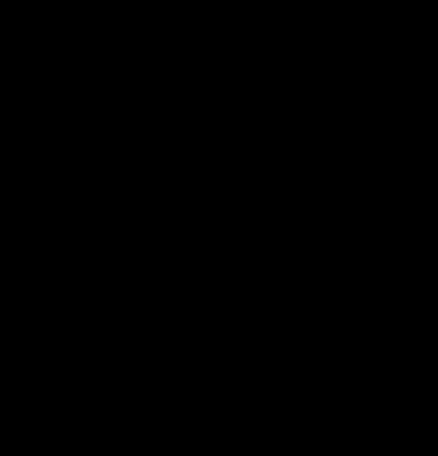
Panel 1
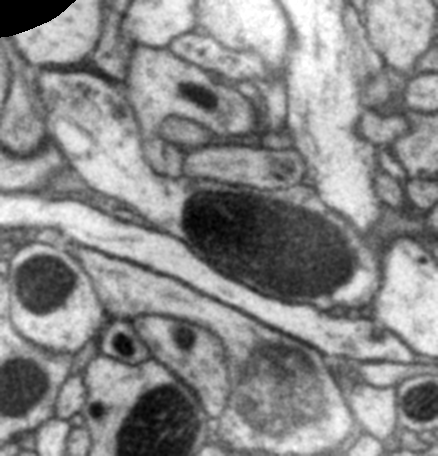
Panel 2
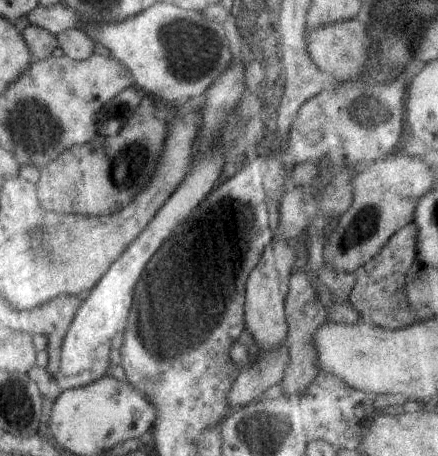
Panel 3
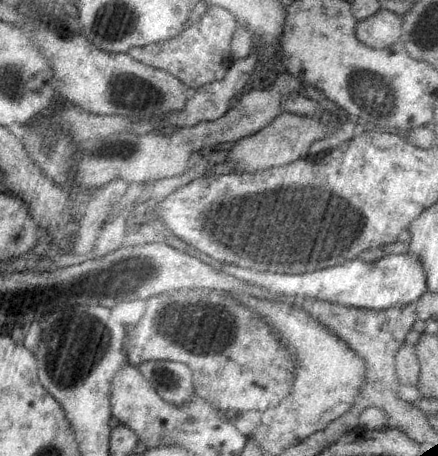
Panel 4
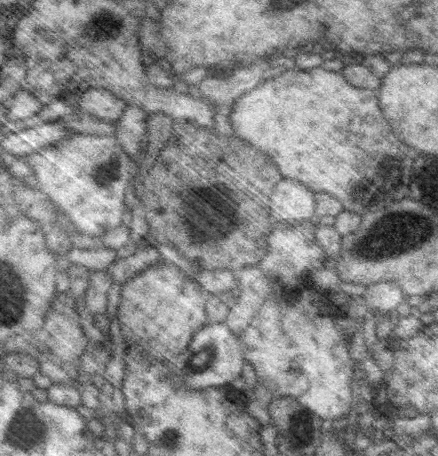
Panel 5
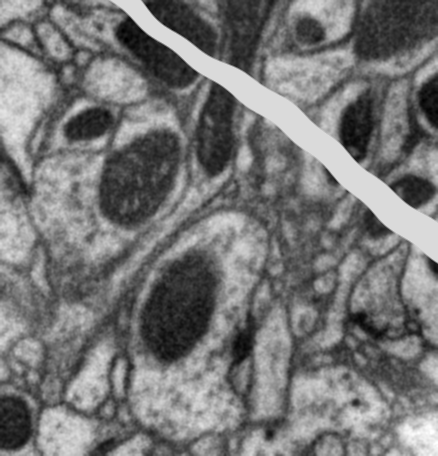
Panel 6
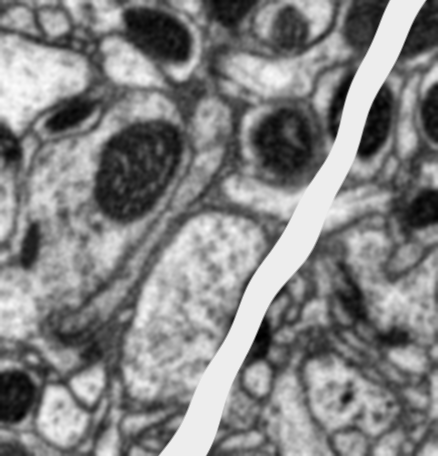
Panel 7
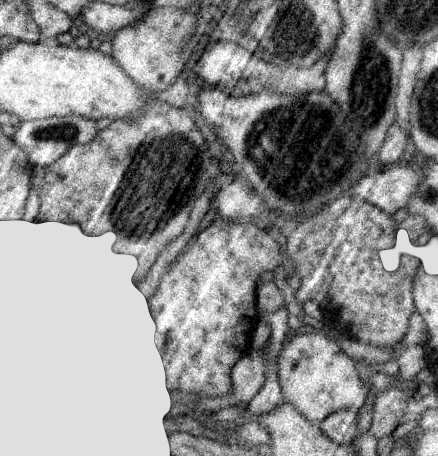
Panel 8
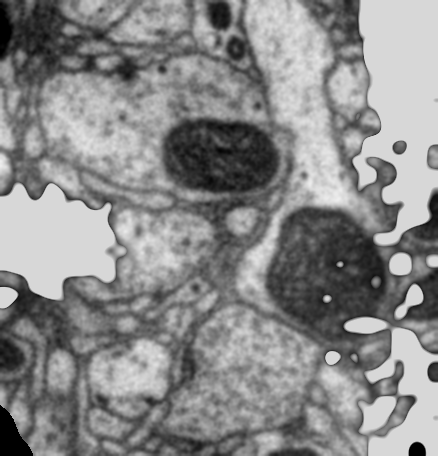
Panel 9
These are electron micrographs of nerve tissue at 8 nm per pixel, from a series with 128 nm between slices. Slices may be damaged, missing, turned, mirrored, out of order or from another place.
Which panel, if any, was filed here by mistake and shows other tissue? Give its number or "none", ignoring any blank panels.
5

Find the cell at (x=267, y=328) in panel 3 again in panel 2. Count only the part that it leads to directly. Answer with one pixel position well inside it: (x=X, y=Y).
(x=264, y=169)

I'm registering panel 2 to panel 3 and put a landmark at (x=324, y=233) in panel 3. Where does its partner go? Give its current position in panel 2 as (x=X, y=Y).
(x=203, y=124)

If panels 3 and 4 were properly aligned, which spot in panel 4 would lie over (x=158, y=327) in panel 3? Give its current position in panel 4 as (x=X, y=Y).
(x=335, y=238)

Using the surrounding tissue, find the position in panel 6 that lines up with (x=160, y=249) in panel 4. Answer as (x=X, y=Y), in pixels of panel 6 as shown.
(x=220, y=174)

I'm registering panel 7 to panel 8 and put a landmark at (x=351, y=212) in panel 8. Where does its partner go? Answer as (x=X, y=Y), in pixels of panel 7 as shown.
(x=368, y=221)

